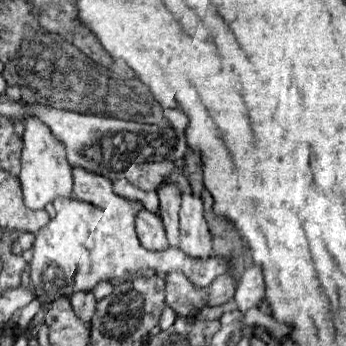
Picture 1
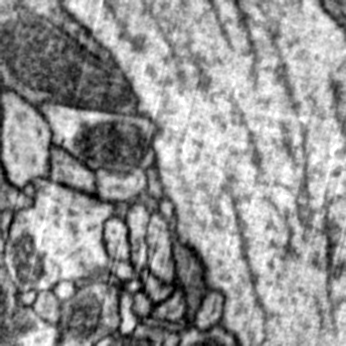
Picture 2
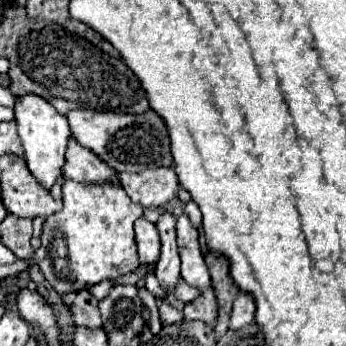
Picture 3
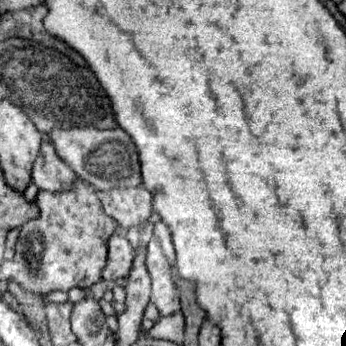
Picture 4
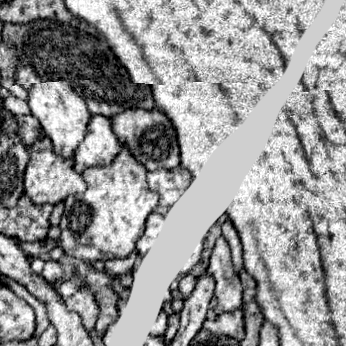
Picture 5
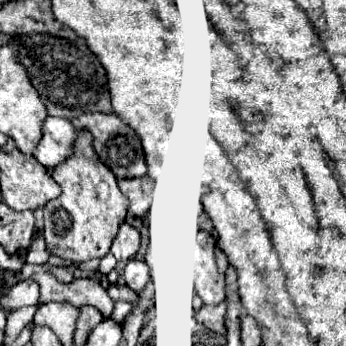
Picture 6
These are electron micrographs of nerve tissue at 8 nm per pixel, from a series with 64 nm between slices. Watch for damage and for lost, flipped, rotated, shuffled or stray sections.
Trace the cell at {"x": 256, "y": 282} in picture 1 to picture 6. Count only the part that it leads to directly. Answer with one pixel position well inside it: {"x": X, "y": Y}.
{"x": 252, "y": 337}

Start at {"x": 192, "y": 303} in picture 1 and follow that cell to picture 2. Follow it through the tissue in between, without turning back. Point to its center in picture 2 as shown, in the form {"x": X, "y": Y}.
{"x": 142, "y": 303}

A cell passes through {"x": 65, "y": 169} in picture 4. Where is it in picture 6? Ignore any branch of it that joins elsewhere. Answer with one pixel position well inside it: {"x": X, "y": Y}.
{"x": 58, "y": 138}

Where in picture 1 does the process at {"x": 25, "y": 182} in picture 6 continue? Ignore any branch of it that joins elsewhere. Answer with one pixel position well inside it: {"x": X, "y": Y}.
{"x": 3, "y": 196}

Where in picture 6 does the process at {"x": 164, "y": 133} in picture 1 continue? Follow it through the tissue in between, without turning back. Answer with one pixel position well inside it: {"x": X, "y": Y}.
{"x": 118, "y": 148}

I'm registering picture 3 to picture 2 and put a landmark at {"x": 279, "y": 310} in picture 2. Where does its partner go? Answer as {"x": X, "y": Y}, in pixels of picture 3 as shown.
{"x": 314, "y": 298}

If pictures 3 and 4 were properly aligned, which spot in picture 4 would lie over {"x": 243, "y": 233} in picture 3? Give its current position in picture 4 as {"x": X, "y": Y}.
{"x": 214, "y": 252}

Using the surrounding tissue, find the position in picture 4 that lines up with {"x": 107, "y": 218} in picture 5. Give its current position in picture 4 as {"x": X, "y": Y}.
{"x": 67, "y": 241}

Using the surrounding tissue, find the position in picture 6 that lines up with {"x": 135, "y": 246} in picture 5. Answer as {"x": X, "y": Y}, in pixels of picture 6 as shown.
{"x": 110, "y": 254}

